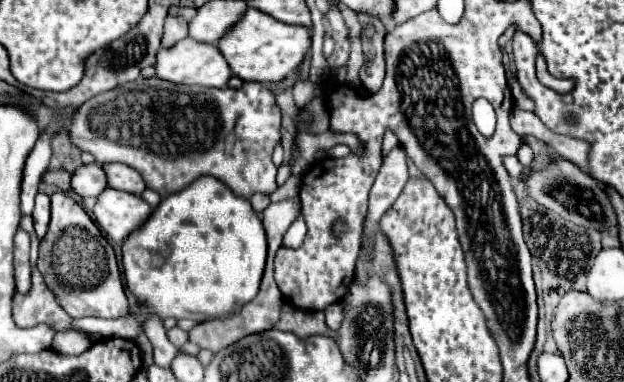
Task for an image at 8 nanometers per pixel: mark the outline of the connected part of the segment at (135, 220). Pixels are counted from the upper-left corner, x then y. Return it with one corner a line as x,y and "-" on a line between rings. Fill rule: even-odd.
106,187
94,205
94,219
116,243
124,243
132,231
140,229
150,213
152,207
142,197
112,187

